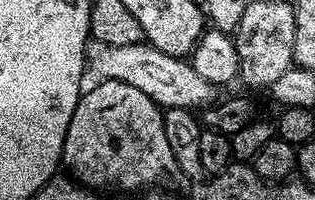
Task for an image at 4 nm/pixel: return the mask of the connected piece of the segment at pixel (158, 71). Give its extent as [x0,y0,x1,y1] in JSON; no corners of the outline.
[86,40,218,110]

